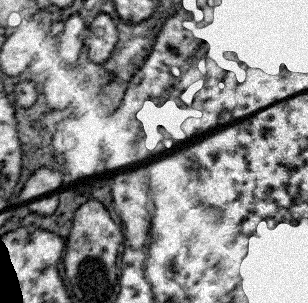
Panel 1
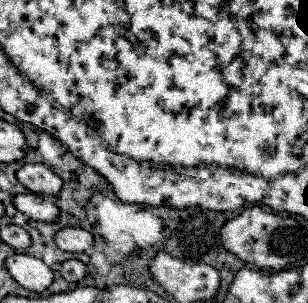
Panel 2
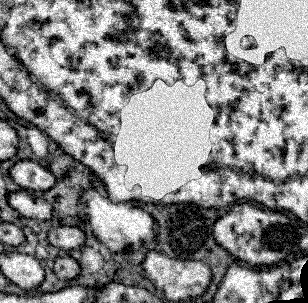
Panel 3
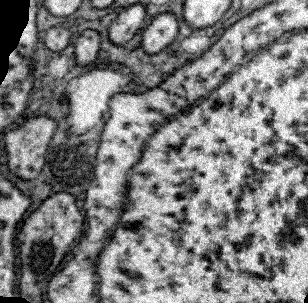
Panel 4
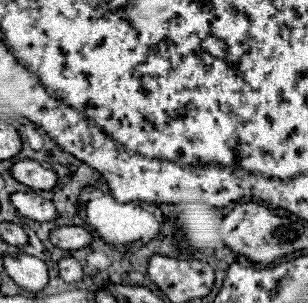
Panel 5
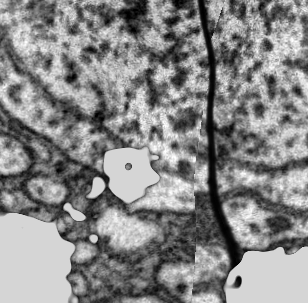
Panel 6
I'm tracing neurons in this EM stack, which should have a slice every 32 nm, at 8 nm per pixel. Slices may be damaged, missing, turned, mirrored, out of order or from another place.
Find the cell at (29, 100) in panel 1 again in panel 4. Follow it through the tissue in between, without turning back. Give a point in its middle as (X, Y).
(55, 39)

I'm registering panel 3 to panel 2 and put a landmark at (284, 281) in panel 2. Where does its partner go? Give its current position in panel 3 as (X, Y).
(274, 278)

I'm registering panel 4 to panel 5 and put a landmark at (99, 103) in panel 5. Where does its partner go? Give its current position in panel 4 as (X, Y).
(217, 112)

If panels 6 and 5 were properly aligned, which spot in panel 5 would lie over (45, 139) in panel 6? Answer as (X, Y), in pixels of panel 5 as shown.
(38, 125)

